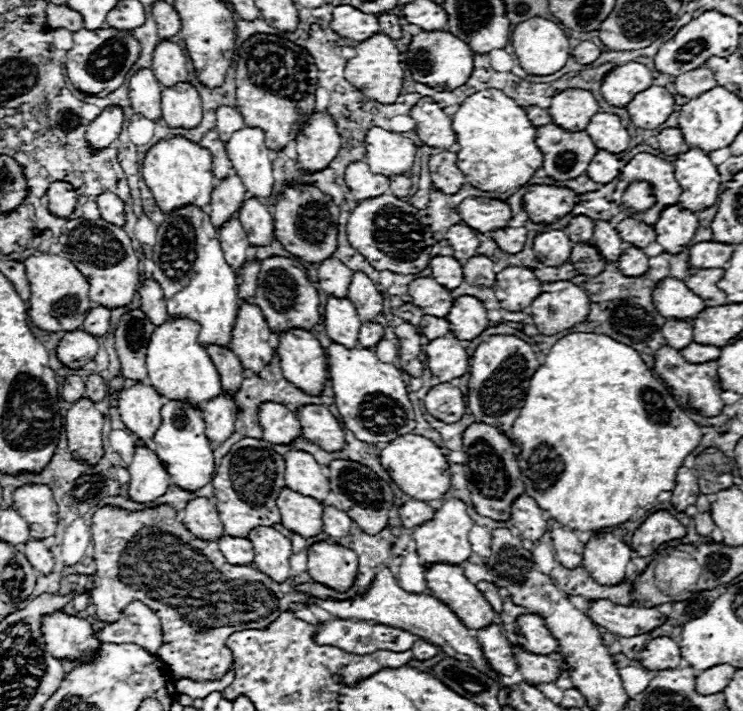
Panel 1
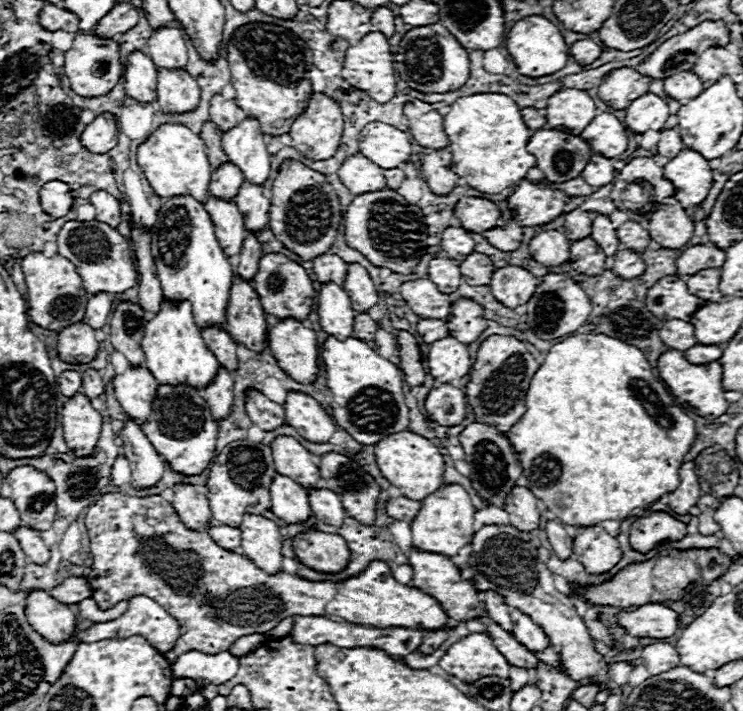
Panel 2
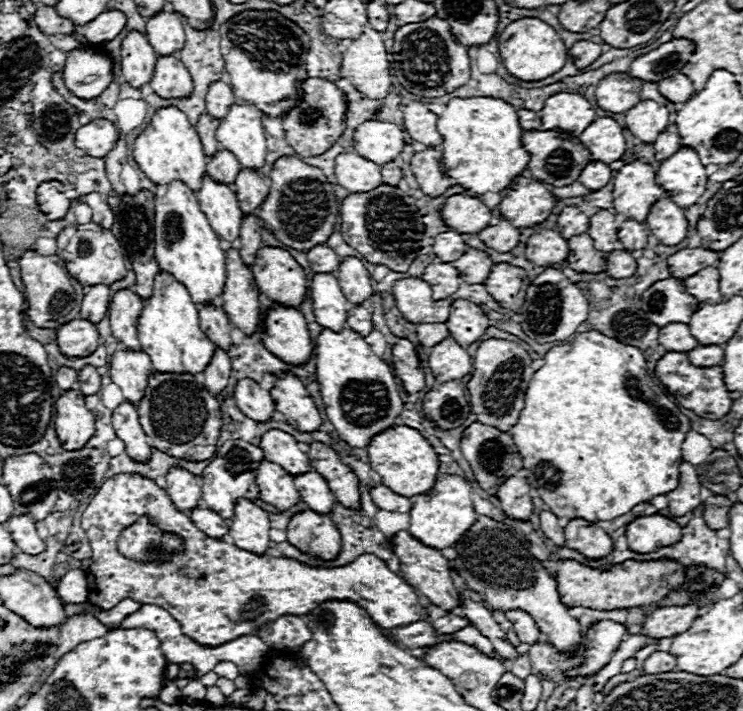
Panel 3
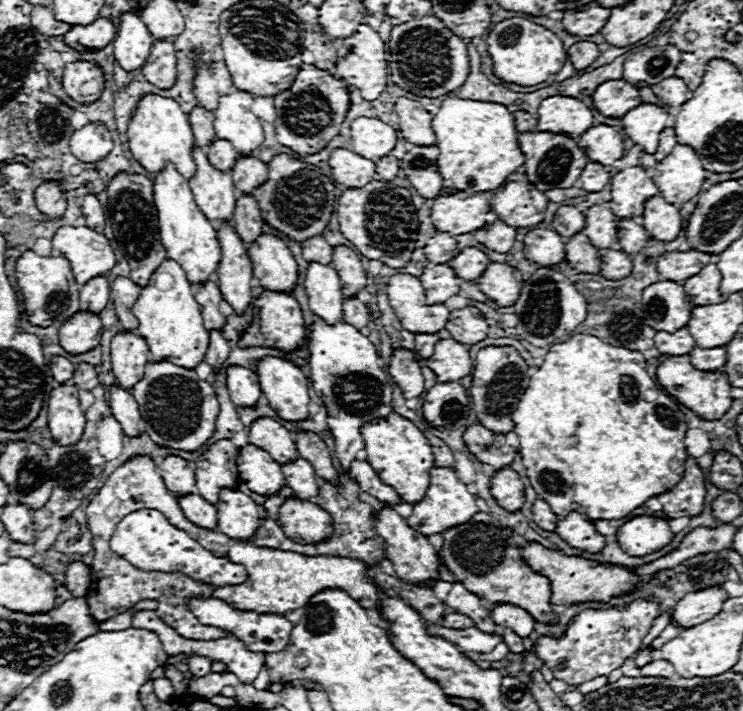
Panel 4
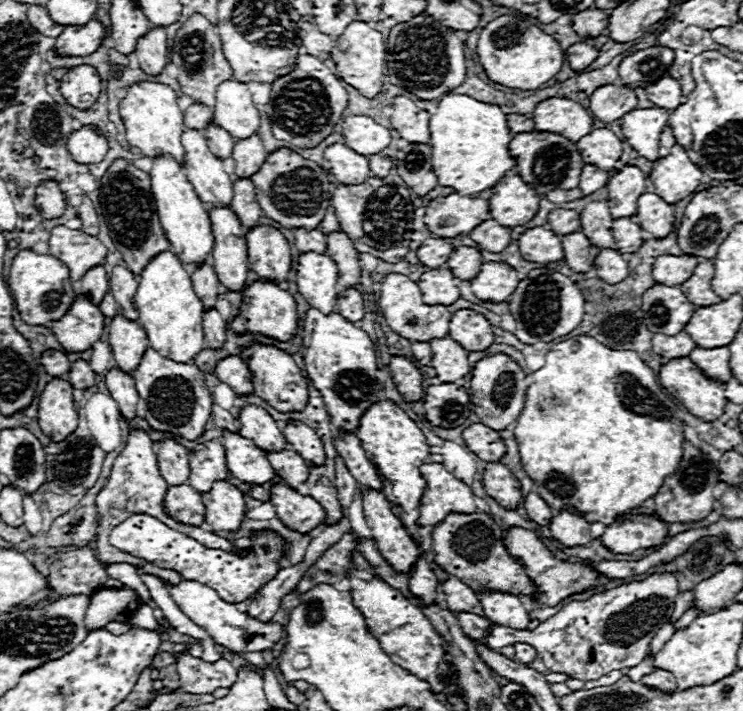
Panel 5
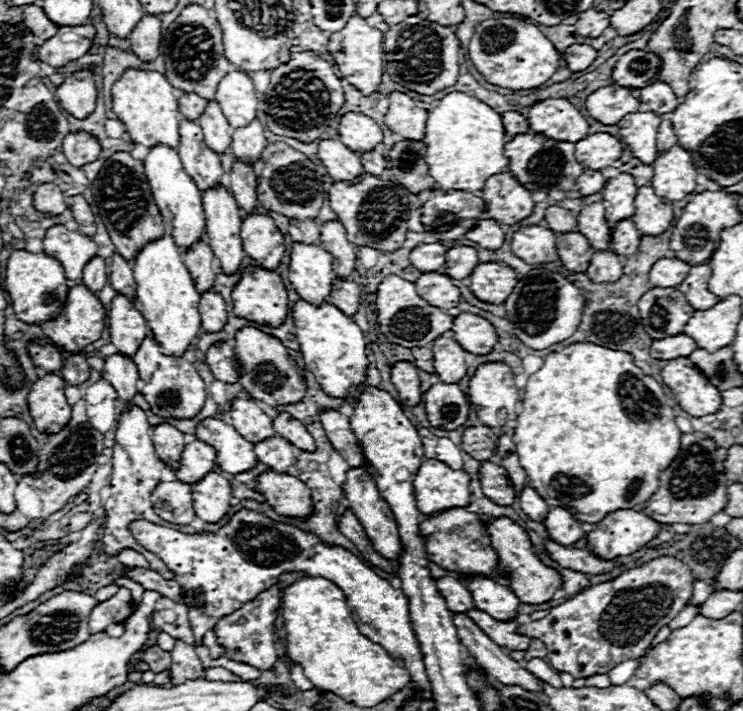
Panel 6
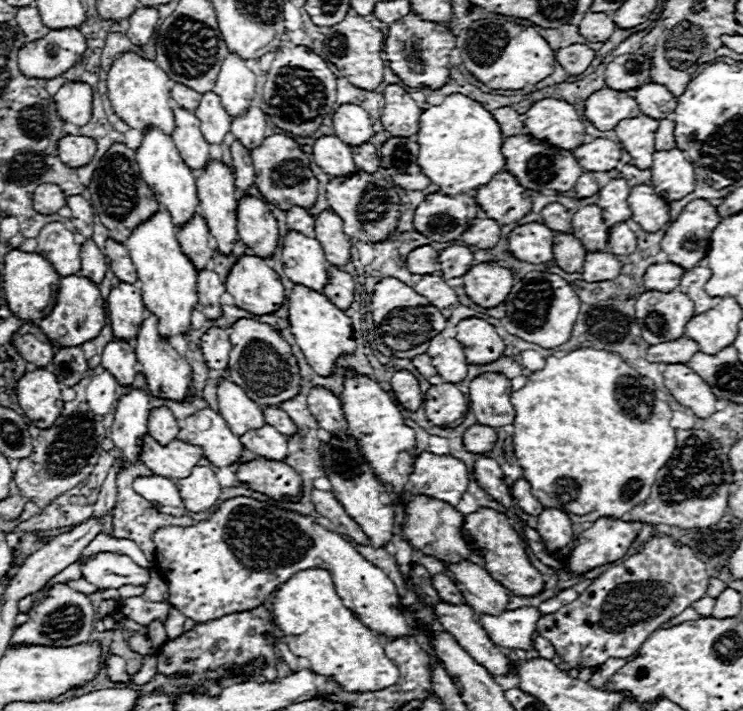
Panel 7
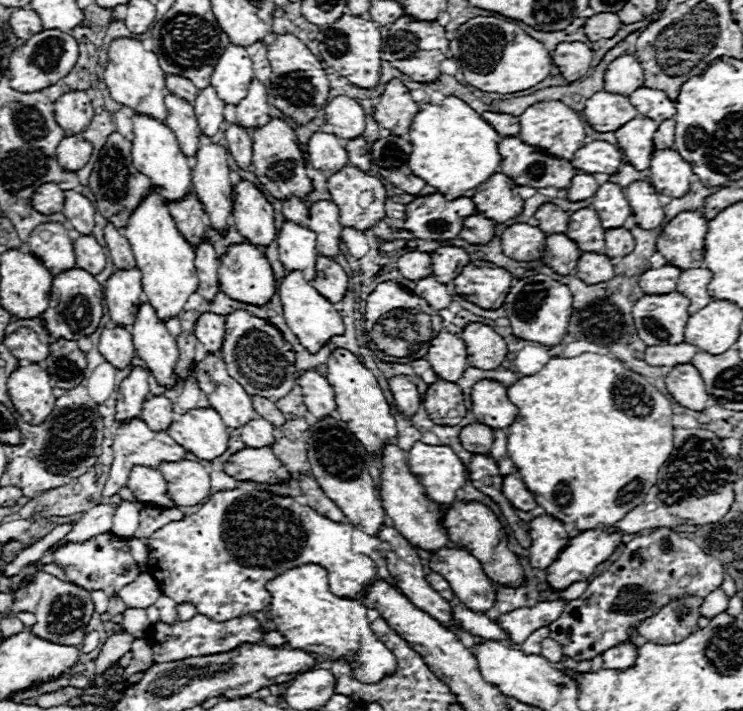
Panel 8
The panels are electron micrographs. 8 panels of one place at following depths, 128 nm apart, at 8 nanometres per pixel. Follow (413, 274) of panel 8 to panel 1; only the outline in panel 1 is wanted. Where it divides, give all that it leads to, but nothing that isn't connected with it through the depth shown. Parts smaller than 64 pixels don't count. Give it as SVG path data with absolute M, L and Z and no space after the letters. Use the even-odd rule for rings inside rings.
M456 224L456 226L450 226L446 236L448 240L448 246L454 250L454 258L472 258L472 254L476 254L478 246L480 246L480 240L476 236L476 230L472 230L470 226L464 226L464 224Z

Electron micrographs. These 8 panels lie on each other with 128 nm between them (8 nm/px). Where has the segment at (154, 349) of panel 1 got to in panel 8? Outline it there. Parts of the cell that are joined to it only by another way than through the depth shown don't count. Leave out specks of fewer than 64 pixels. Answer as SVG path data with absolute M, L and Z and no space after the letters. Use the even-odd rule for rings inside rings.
M152 192L142 200L142 204L130 216L124 236L134 250L136 268L142 272L142 290L148 302L154 306L160 320L178 316L184 312L184 304L198 290L196 268L194 268L194 248L182 238L178 232L168 208L166 200Z

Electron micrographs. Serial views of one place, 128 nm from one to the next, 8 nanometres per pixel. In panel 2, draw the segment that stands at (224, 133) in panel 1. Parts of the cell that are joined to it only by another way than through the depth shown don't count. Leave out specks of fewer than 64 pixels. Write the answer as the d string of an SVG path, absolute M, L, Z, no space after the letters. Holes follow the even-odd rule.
M214 96L210 102L210 118L220 126L220 130L230 130L236 126L236 122L242 122L246 114L240 110L240 106L234 100L224 100L222 96Z

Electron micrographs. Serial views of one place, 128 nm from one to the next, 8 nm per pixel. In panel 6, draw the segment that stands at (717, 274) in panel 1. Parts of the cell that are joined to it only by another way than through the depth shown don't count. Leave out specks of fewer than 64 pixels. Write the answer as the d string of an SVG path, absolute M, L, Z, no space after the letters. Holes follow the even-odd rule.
M698 264L692 266L688 276L684 278L684 282L678 286L680 292L684 292L684 296L688 298L690 306L694 310L708 310L712 308L716 302L720 302L720 298L716 298L712 292L708 292L706 284L708 278L712 276L712 270L708 264Z

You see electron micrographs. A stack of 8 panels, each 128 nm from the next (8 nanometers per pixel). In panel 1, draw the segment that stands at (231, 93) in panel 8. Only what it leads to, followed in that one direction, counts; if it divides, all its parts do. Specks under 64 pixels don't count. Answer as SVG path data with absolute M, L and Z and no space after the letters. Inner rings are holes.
M242 128L236 134L232 134L232 138L226 142L226 152L228 158L236 170L236 174L240 174L244 186L246 186L246 194L250 198L260 198L266 200L272 196L274 190L274 176L272 176L272 162L268 160L268 154L262 154L264 150L264 132L260 128Z

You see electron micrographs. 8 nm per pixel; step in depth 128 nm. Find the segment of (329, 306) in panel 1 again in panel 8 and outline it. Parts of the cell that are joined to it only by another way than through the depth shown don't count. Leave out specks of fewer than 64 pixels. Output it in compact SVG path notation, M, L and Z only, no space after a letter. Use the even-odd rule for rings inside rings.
M284 222L278 232L280 262L286 270L300 270L312 282L316 278L316 234L294 222Z

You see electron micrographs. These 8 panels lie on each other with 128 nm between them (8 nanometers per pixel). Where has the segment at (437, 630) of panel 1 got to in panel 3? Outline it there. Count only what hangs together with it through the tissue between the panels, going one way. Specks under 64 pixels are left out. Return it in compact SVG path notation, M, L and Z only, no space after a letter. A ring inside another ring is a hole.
M112 476L104 482L104 486L98 490L98 494L92 498L88 508L82 516L82 528L86 530L86 536L90 540L92 548L92 564L86 570L88 580L88 602L92 602L98 608L114 608L124 598L132 598L136 602L152 602L168 610L180 624L182 632L198 642L200 646L222 646L224 642L230 642L244 634L254 634L264 626L264 622L274 622L276 618L284 615L305 615L312 612L320 602L332 600L350 600L356 602L366 614L376 622L380 628L398 628L406 626L408 622L418 622L420 618L428 618L428 606L424 606L414 592L410 584L406 584L400 576L388 570L386 562L376 558L374 554L364 554L356 562L342 566L342 568L312 568L304 566L292 558L272 558L272 556L256 556L252 552L240 550L234 544L228 544L224 540L208 538L204 532L196 528L196 524L190 520L190 516L178 512L170 500L170 496L156 486L156 482L142 478L142 476ZM136 518L156 518L156 524L160 530L172 530L174 534L180 534L184 544L184 554L178 554L178 560L164 560L160 564L156 562L136 562L126 556L122 556L116 548L118 536L124 528L130 526L130 522L136 522Z

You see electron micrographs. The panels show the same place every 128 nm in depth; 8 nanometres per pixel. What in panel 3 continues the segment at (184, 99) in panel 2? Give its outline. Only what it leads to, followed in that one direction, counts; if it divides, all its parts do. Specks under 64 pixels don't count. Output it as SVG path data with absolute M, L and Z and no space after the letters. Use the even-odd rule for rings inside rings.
M160 56L156 60L150 86L160 98L184 98L192 94L192 78L176 56Z

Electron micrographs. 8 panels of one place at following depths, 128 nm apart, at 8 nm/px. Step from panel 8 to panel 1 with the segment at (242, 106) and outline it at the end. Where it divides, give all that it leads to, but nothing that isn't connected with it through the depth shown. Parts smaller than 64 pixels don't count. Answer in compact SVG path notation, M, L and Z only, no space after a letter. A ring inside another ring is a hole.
M258 198L244 200L244 206L238 210L238 220L252 246L266 246L274 240L274 218L266 202Z

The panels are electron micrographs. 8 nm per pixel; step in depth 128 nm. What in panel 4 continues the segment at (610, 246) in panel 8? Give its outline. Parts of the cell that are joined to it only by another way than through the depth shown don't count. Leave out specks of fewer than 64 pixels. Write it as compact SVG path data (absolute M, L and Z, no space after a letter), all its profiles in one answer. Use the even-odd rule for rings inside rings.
M628 218L620 220L620 224L618 224L618 244L622 246L622 250L626 254L640 252L646 246L648 240L650 240L650 236L644 230L644 226L640 226L640 224L636 224L634 220L628 220Z

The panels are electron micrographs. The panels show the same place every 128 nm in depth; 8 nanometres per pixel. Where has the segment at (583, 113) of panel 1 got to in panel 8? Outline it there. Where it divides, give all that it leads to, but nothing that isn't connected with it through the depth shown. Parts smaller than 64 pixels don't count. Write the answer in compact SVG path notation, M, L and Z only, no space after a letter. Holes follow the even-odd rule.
M558 100L536 102L530 108L526 108L526 112L520 114L518 118L520 118L518 138L522 142L528 142L530 146L536 146L540 150L548 150L548 154L552 154L552 156L570 160L572 154L576 150L580 150L580 146L584 146L584 138L586 138L584 122L578 116L578 112L572 110L570 106L566 106L564 102L558 102Z

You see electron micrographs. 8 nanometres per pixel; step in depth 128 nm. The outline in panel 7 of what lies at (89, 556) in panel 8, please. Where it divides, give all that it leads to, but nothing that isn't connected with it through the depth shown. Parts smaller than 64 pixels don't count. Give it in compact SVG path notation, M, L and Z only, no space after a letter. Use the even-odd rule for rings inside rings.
M98 552L84 566L82 576L98 588L120 588L124 584L146 586L150 582L150 572L140 568L134 560L122 554Z

